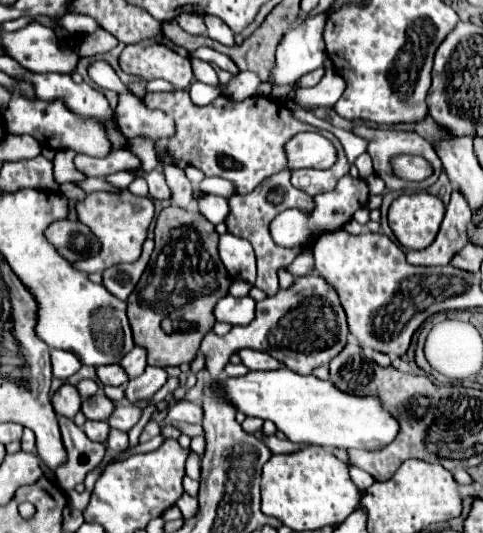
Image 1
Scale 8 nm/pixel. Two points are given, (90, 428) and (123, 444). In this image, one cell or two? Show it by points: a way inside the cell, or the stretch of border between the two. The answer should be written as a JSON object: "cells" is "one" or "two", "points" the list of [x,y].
{"cells":"two","points":[[106,443],[110,431],[112,429]]}

